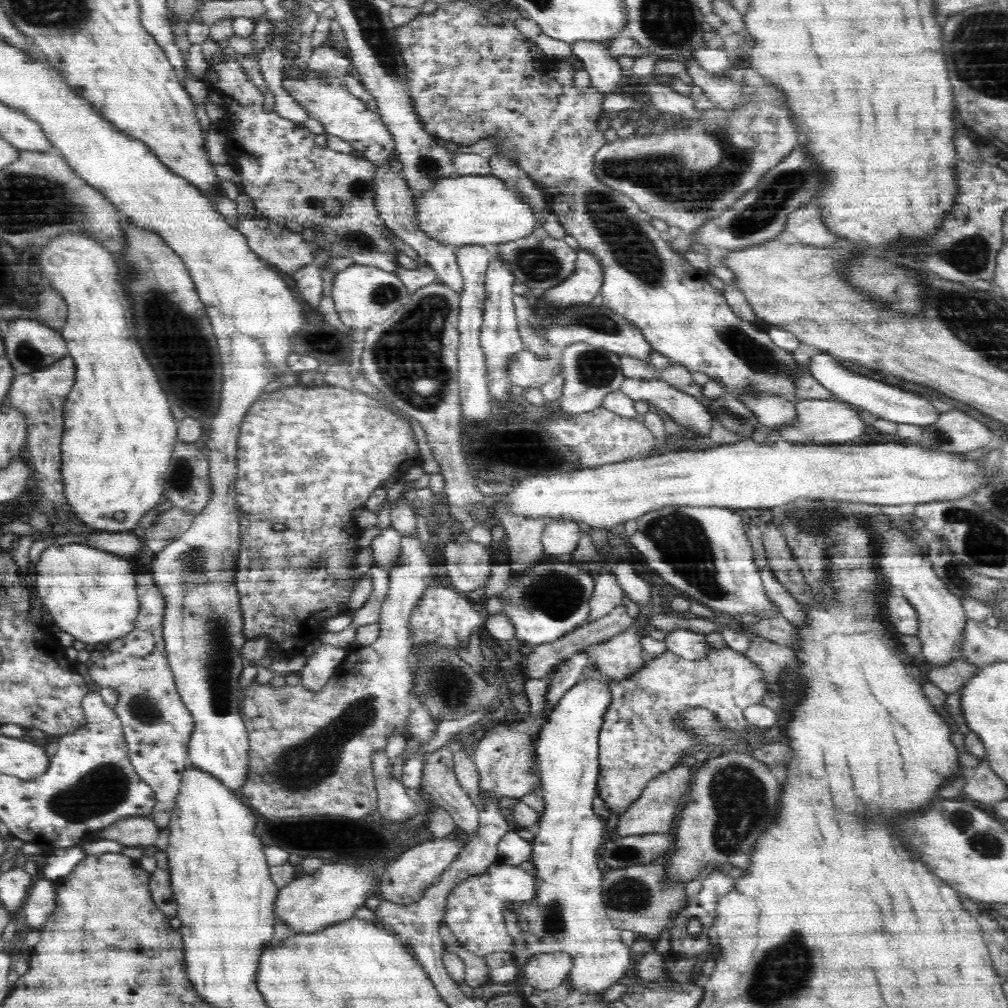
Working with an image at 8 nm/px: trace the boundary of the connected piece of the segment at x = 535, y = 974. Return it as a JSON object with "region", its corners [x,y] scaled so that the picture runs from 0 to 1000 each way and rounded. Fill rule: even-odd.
{"region":[[[542,944],[526,950],[520,967],[529,983],[547,983],[563,970],[567,958],[567,950],[562,944]]]}

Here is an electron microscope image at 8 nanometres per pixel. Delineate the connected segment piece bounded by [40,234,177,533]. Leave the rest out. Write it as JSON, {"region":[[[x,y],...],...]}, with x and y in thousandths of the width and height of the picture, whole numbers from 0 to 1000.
{"region":[[[63,232],[56,238],[52,238],[48,244],[42,245],[42,268],[50,277],[52,284],[62,291],[65,301],[67,301],[66,314],[60,328],[65,336],[69,352],[74,357],[74,380],[71,387],[65,394],[63,401],[63,428],[59,437],[59,478],[61,478],[61,492],[63,494],[66,506],[70,508],[70,512],[81,518],[85,524],[91,524],[93,527],[101,527],[108,529],[118,529],[136,526],[139,516],[143,514],[143,510],[151,504],[158,503],[164,496],[164,468],[170,455],[172,440],[176,435],[176,421],[169,408],[169,400],[166,393],[162,390],[159,381],[155,379],[156,375],[149,361],[145,359],[145,354],[137,347],[138,343],[133,335],[133,329],[129,329],[130,319],[129,313],[125,313],[126,298],[121,298],[117,284],[113,284],[115,279],[109,276],[109,270],[113,270],[113,262],[109,260],[111,251],[101,248],[96,242],[93,242],[88,236],[77,234],[76,232]]]}

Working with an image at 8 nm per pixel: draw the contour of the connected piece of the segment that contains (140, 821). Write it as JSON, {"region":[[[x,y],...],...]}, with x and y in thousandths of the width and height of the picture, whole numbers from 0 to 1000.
{"region":[[[128,811],[99,822],[94,830],[107,833],[107,835],[115,835],[125,841],[135,841],[153,837],[157,826],[148,812]]]}

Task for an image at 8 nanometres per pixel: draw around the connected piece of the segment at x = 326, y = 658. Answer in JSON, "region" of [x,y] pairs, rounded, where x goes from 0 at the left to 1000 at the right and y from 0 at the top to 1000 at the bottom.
{"region":[[[322,640],[313,652],[306,654],[304,663],[299,666],[298,681],[308,689],[317,689],[327,675],[330,665],[338,660],[344,649],[344,645]]]}

